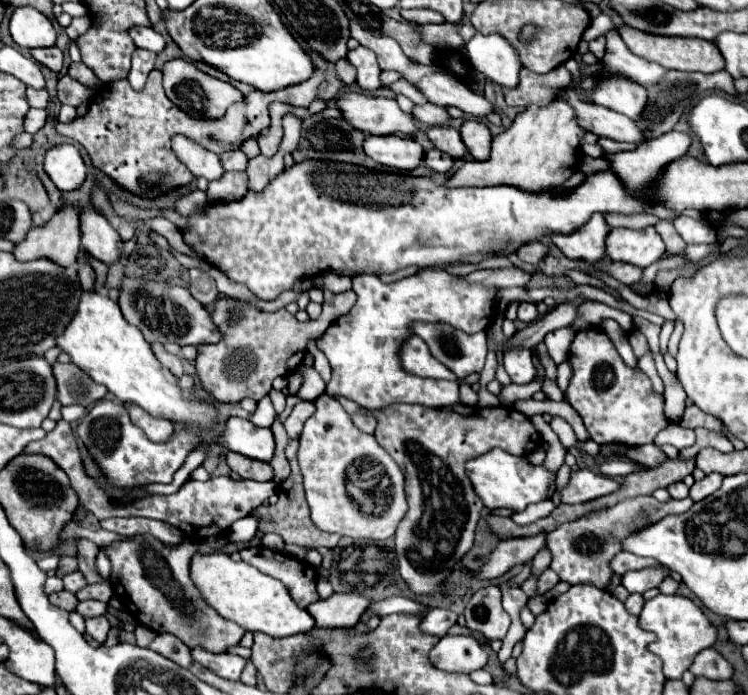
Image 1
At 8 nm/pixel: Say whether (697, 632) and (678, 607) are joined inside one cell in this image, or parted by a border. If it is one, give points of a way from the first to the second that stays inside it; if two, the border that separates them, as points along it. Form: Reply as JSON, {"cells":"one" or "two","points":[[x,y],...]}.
{"cells":"one","points":[[689,631]]}

